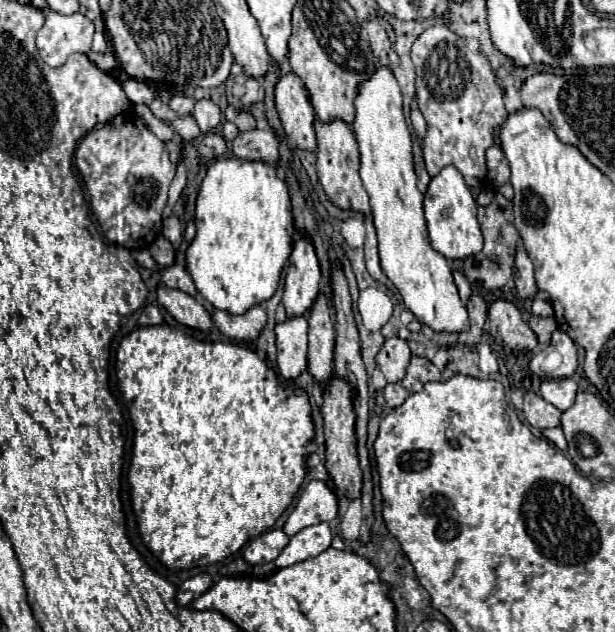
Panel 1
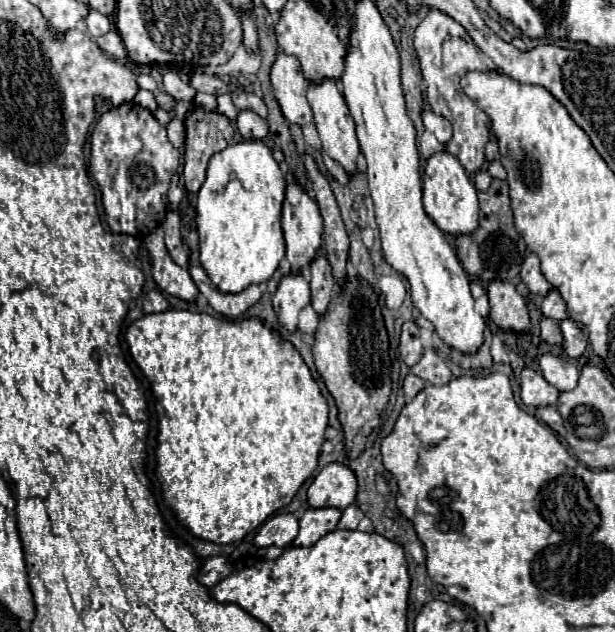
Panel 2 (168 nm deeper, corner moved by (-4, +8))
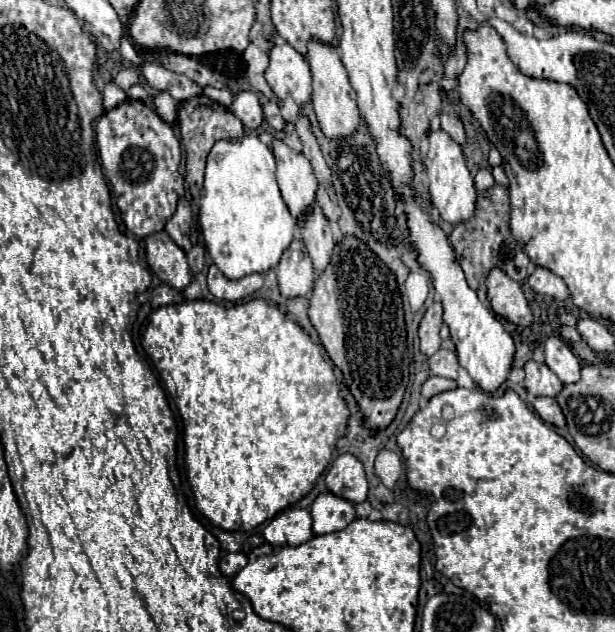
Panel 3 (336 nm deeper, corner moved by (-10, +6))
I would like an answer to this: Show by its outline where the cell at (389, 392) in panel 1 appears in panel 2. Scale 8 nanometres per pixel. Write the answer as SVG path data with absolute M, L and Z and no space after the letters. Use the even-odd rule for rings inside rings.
M408 373L406 375L406 379L404 379L404 393L406 393L406 397L416 397L422 389L424 389L424 385L426 385L426 381L424 379L420 379L418 375L414 375L414 373Z

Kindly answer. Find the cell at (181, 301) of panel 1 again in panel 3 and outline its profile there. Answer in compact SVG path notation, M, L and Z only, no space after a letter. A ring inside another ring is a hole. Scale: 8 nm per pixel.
M166 231L154 233L146 239L146 255L150 269L172 289L182 291L192 281L184 251L168 237Z

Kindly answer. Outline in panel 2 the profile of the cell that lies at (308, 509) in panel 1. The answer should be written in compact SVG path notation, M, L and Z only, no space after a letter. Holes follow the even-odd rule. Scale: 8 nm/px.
M328 463L308 489L310 507L346 509L356 501L356 475L344 463Z

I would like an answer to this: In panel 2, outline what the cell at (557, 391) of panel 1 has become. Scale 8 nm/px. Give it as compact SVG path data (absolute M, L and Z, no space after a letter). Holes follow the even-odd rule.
M544 353L540 357L540 369L544 379L558 391L572 391L578 383L578 369L572 361L558 357L554 353Z

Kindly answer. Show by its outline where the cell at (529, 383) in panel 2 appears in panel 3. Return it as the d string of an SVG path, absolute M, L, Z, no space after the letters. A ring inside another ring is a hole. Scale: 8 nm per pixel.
M528 361L524 365L524 373L526 373L524 387L534 397L558 397L558 393L562 391L560 379L546 365Z

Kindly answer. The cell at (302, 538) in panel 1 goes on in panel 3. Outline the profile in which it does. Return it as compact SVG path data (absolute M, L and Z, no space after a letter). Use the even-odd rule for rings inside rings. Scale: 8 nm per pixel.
M324 491L316 497L316 501L310 509L310 515L312 515L314 535L326 535L326 533L340 531L356 519L354 505L328 491Z

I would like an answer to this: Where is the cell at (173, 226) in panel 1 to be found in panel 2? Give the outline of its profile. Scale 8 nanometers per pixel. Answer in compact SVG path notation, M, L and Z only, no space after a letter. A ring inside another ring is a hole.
M190 267L190 275L192 275L194 283L200 287L200 293L208 299L210 307L226 317L240 317L262 295L258 285L250 285L250 287L246 287L246 291L240 291L240 293L222 293L222 291L218 291L218 287L208 283L210 277L206 275L206 271L202 267Z

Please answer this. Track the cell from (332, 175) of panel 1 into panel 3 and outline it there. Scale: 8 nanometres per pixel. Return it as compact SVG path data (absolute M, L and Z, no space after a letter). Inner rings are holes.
M318 41L308 43L308 65L312 71L312 105L320 123L322 133L328 139L352 137L360 127L360 111L356 109L356 93L348 85L346 69L338 57L336 45L324 45Z

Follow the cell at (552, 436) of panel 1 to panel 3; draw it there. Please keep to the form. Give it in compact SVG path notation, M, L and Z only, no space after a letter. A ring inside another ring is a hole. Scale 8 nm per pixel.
M536 397L536 399L532 401L532 405L534 405L536 413L538 413L546 423L550 423L550 425L554 425L554 427L560 427L560 429L566 429L566 419L564 419L564 415L562 415L560 405L556 403L556 399L552 399L552 397Z

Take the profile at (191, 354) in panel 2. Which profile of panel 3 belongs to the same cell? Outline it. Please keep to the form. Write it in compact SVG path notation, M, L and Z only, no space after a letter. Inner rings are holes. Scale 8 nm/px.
M254 299L242 305L234 307L224 307L212 301L184 301L178 305L166 305L160 307L150 315L148 327L142 337L142 347L152 359L160 379L164 381L164 387L172 401L178 407L180 419L184 423L184 465L186 465L186 475L188 483L194 495L196 509L202 517L206 517L214 527L222 531L250 531L266 521L270 521L276 513L282 513L290 505L298 503L316 483L316 479L322 475L326 469L334 445L342 431L346 429L346 419L348 419L348 407L338 395L338 383L334 377L332 367L324 361L320 349L310 341L310 337L302 331L302 327L294 321L288 321L286 315L276 307L268 305L264 299Z

